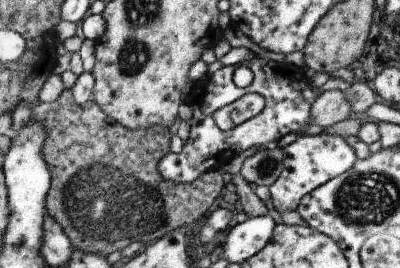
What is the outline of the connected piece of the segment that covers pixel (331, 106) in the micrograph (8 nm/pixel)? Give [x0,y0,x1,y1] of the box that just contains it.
[309,90,350,129]

